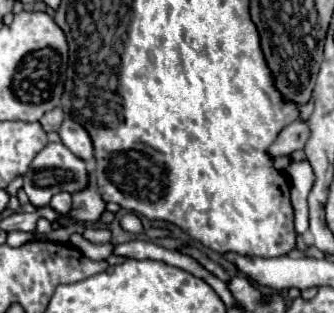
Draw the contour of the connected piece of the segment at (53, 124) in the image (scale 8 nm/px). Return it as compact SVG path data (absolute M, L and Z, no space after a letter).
M53 108L53 110L45 112L45 116L39 122L41 122L41 126L43 126L45 132L57 132L61 128L63 118L65 118L63 116L63 110L61 108Z

